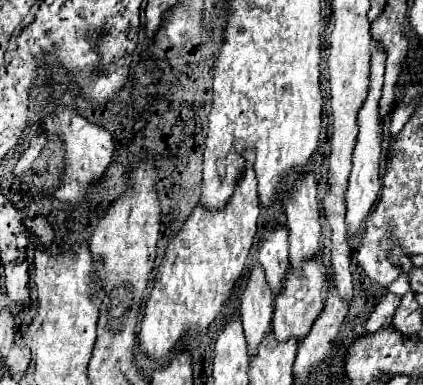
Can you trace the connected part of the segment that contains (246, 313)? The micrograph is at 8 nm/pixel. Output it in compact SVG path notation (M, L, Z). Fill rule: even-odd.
M257 262L247 278L247 286L241 298L241 318L245 338L251 354L257 354L259 342L271 332L273 318L273 292L265 282L265 270Z

